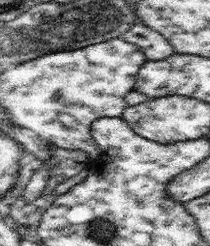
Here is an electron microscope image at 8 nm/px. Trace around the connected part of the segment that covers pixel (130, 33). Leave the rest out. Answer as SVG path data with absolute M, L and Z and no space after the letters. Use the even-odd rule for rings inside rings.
M139 20L122 35L122 38L143 51L147 60L161 60L174 55L171 43L155 29Z

